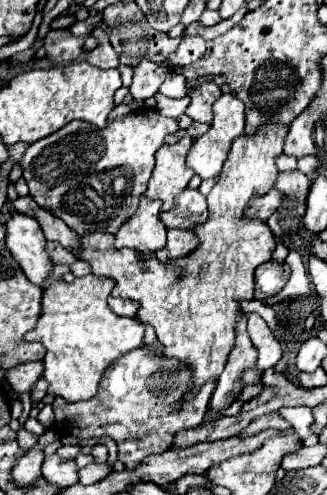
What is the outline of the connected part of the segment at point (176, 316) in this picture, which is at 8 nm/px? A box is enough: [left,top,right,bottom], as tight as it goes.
[75,125,289,401]

